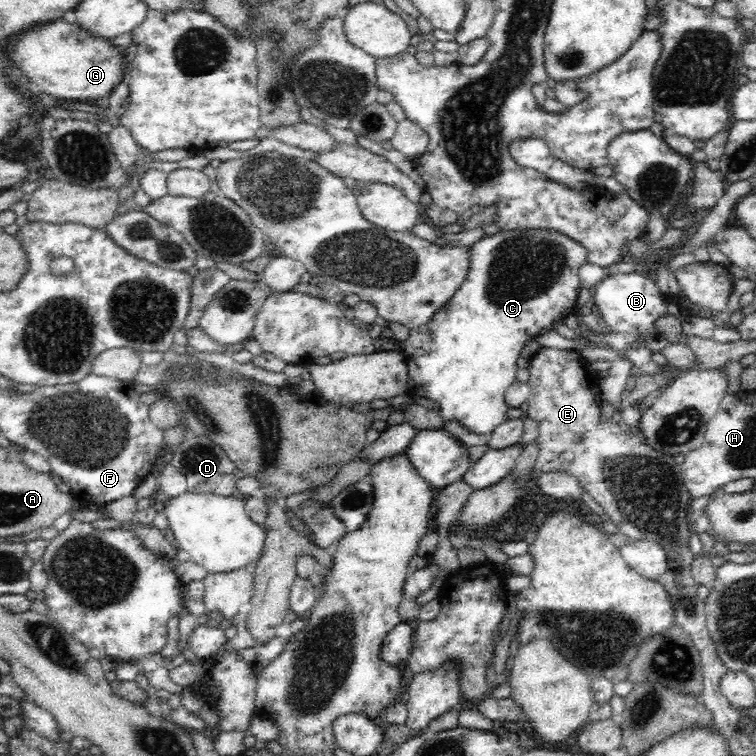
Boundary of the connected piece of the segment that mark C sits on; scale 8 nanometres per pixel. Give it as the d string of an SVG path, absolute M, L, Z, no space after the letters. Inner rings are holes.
M528 229L514 230L513 233L497 233L492 234L492 236L486 235L482 237L478 242L473 244L469 274L465 282L457 289L454 297L450 298L450 300L434 314L428 324L418 326L418 328L409 331L407 338L401 342L401 350L405 355L406 365L408 365L409 390L407 392L438 402L439 408L437 411L444 422L455 420L462 428L466 428L466 430L474 434L492 434L495 428L507 419L509 406L506 404L505 394L507 388L515 381L516 371L518 370L517 360L521 357L524 346L539 334L550 330L549 327L552 324L569 314L574 314L574 310L578 310L576 307L576 299L582 288L580 278L578 277L578 268L584 263L588 263L586 249L561 233Z

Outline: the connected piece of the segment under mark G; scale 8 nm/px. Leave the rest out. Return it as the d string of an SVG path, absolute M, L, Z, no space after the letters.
M64 19L22 33L12 42L11 55L18 69L22 70L22 74L44 96L60 100L84 100L84 103L86 100L90 103L90 100L98 100L98 98L104 100L104 96L108 96L122 82L128 68L124 50L120 50L118 46L112 46L112 42L106 38L93 35L77 22L71 23Z

